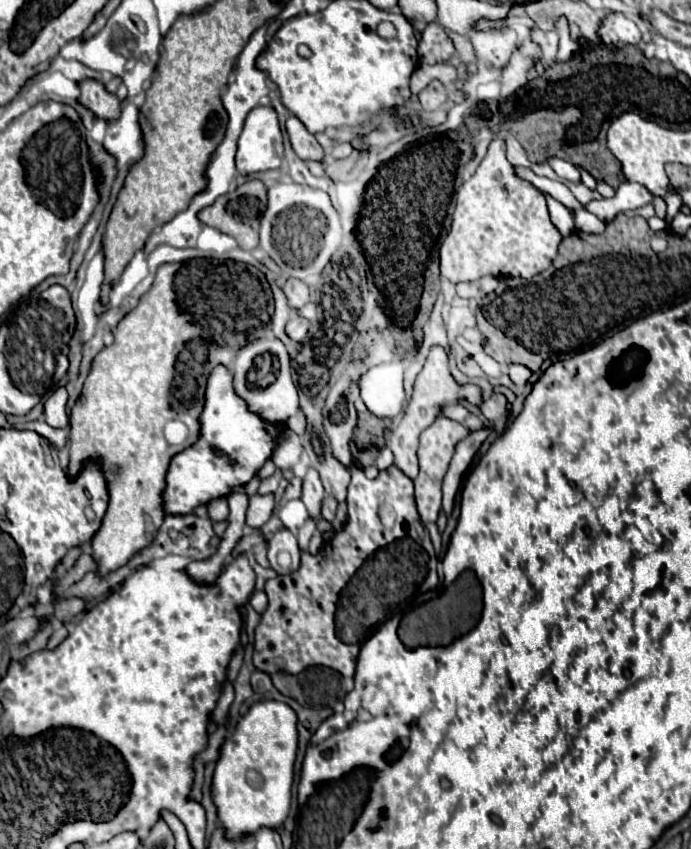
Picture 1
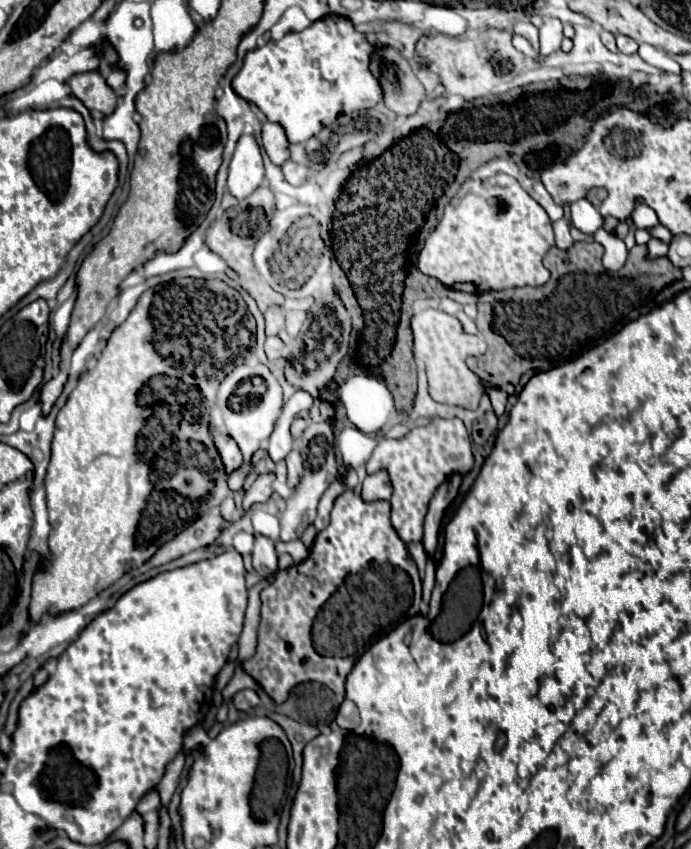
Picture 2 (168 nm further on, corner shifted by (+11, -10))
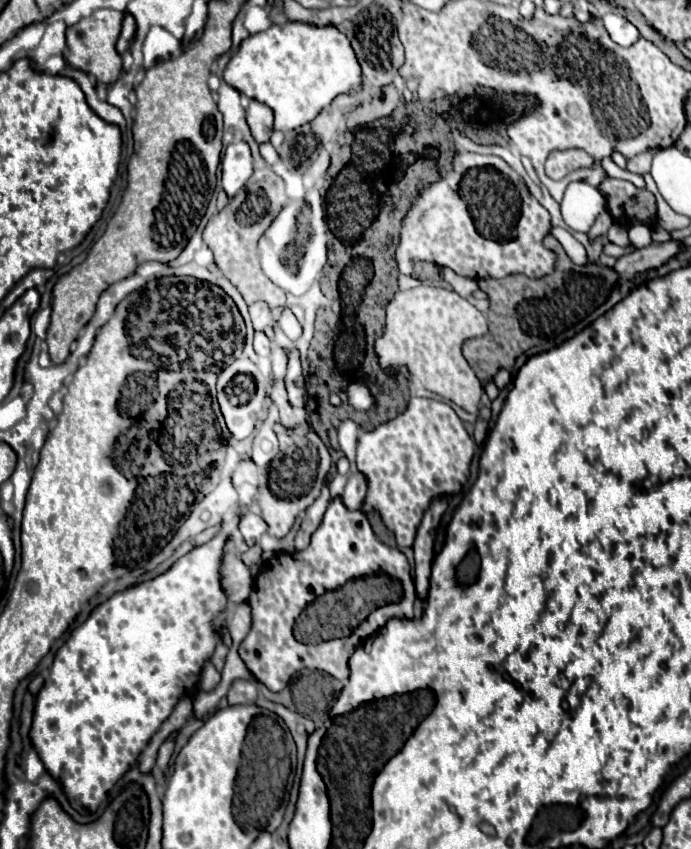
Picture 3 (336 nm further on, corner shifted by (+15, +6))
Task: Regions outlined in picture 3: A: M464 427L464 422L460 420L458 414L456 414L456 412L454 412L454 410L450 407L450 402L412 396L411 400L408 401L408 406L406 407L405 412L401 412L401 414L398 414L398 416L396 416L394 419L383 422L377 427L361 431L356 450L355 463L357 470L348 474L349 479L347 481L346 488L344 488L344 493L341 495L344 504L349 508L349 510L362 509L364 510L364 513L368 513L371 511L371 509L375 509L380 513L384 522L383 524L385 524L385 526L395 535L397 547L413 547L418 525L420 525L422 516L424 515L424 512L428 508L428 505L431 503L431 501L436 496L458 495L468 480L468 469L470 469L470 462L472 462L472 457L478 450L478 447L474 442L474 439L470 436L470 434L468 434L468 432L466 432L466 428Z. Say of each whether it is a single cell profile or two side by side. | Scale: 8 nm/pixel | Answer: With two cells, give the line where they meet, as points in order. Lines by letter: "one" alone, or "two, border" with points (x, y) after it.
A: two, border (357, 470), (367, 479), (367, 491), (362, 500), (361, 508)

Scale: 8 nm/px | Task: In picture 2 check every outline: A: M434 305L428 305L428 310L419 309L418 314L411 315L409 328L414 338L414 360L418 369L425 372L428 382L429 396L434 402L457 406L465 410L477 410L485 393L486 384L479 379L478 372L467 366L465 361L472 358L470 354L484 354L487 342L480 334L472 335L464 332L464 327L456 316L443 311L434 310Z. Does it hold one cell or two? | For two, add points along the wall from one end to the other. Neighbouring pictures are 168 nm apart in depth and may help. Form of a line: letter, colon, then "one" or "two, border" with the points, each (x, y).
A: one

